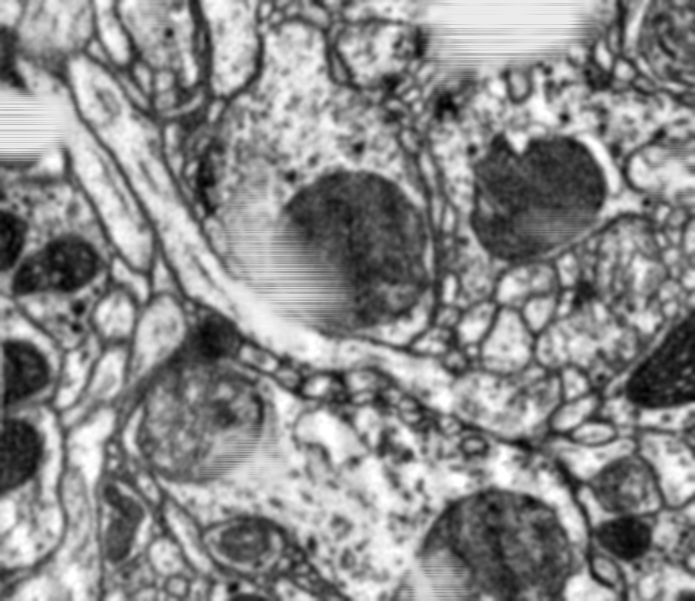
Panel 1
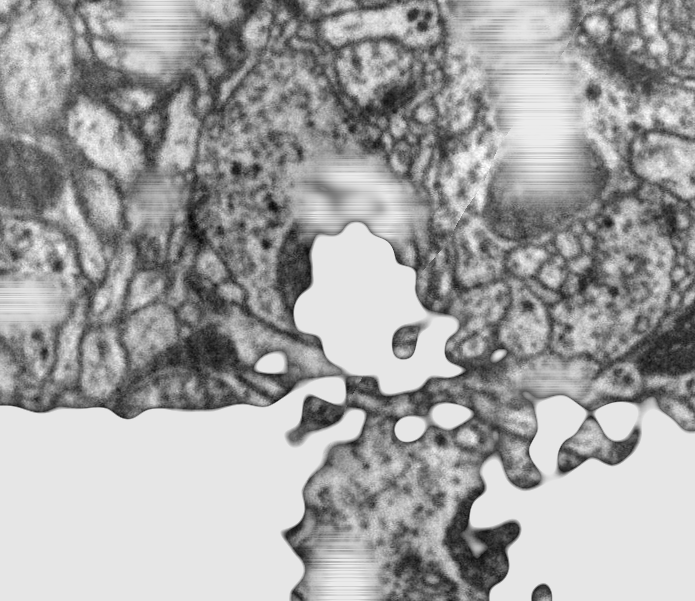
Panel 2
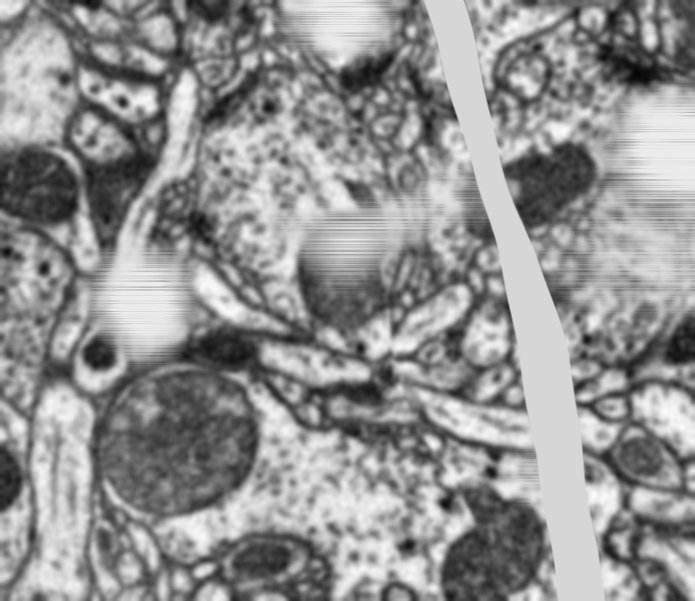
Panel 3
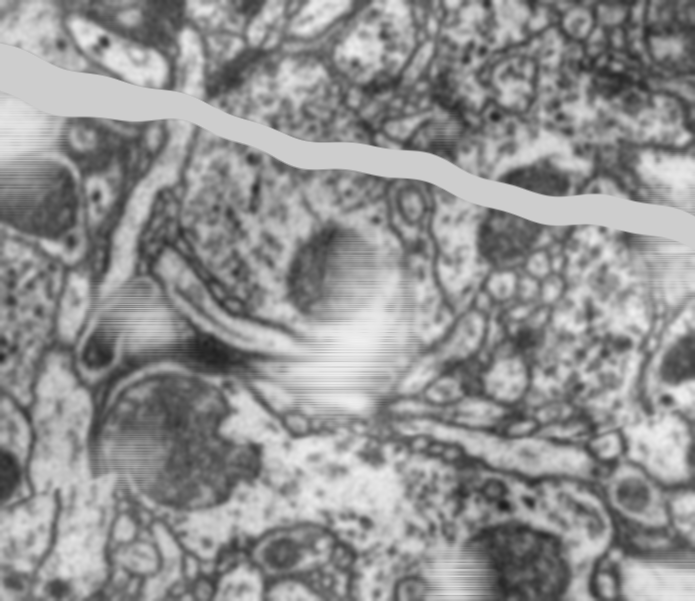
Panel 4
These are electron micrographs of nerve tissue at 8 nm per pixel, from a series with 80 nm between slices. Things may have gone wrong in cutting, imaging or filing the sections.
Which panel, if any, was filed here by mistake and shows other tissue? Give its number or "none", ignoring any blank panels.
none

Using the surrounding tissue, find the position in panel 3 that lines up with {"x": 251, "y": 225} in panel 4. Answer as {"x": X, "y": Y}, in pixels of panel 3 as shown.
{"x": 268, "y": 219}

